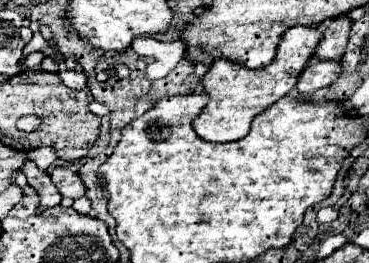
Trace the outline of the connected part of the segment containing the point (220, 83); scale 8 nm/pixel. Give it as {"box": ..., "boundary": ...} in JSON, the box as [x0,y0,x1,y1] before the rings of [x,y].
{"box":[194,28,322,142],"boundary":[[[290,28],[280,40],[278,54],[272,64],[258,70],[246,68],[242,64],[232,64],[232,60],[226,58],[214,60],[214,64],[202,78],[204,90],[206,94],[210,94],[210,102],[194,120],[196,134],[208,142],[234,142],[244,138],[250,132],[252,118],[268,110],[276,100],[280,100],[294,88],[300,72],[314,56],[320,40],[322,32],[318,28]]]}

